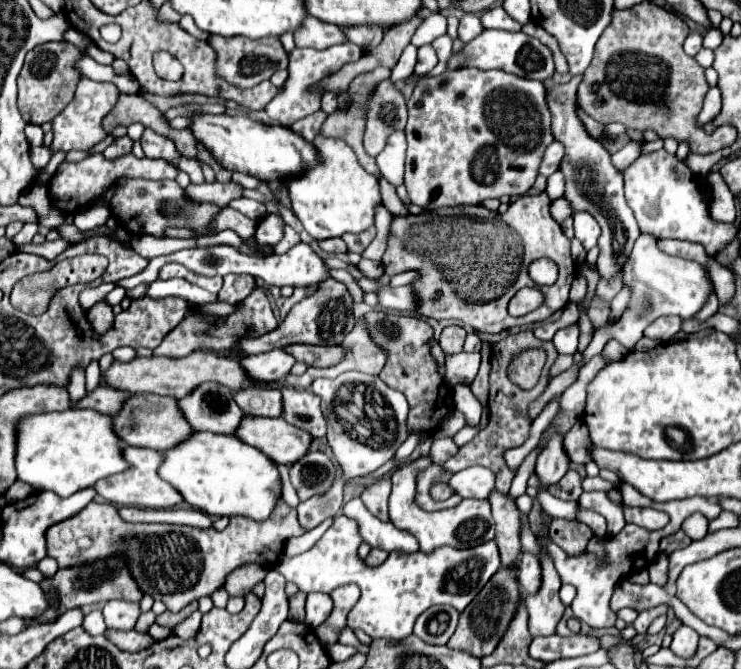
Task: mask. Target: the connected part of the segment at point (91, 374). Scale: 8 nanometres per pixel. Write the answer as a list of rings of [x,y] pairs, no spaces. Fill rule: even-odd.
[[[91,361],[85,369],[87,373],[87,391],[95,389],[99,385],[99,375],[101,375],[101,369],[99,369],[99,361]]]

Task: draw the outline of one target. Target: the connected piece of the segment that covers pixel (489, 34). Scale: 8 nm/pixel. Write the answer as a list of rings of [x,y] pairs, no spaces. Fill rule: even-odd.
[[[495,29],[483,31],[471,43],[467,43],[459,53],[451,53],[447,61],[447,69],[455,71],[457,67],[477,67],[483,71],[501,69],[511,75],[519,75],[525,79],[537,79],[537,81],[545,81],[555,73],[551,51],[539,39],[529,37],[521,31],[511,33],[511,31],[495,31]]]

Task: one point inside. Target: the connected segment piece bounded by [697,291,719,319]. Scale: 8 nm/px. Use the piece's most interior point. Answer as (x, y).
(710, 307)

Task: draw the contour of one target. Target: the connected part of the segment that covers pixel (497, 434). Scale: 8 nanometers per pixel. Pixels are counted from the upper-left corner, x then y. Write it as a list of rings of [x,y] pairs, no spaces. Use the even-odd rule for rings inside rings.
[[[531,329],[527,331],[519,331],[519,333],[513,333],[513,335],[507,335],[505,339],[497,341],[491,345],[493,353],[491,353],[491,375],[489,375],[489,423],[485,429],[481,429],[467,445],[461,447],[461,451],[457,451],[451,459],[447,459],[447,463],[443,463],[443,469],[449,471],[449,473],[457,473],[465,467],[473,467],[473,465],[481,465],[481,467],[487,467],[495,473],[497,481],[495,481],[495,487],[497,491],[503,491],[507,493],[509,487],[511,487],[511,481],[515,477],[515,473],[505,465],[503,461],[503,451],[505,449],[513,449],[513,447],[519,447],[525,443],[525,439],[529,437],[529,427],[531,427],[531,421],[527,419],[527,407],[531,401],[535,401],[547,387],[547,373],[549,373],[549,367],[553,365],[553,361],[557,359],[557,349],[551,341],[539,341]],[[529,347],[543,347],[547,351],[547,363],[545,363],[545,371],[541,373],[541,379],[539,383],[529,389],[529,391],[523,391],[519,389],[517,385],[513,385],[509,379],[507,379],[507,367],[511,363],[511,357],[523,349],[529,349]]]

